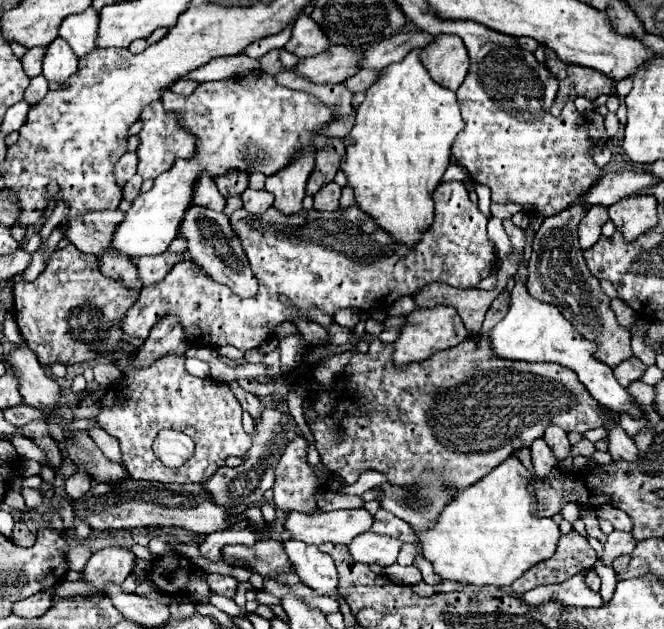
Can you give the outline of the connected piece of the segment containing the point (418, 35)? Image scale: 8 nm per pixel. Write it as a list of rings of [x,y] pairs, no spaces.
[[[421,30],[415,32],[401,32],[395,34],[379,44],[373,44],[367,48],[359,60],[359,68],[371,68],[371,70],[383,70],[385,66],[399,62],[411,48],[423,48],[433,40],[431,34],[425,34]]]

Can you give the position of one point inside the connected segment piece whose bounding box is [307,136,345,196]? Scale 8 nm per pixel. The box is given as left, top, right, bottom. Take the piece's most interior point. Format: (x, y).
(327, 160)

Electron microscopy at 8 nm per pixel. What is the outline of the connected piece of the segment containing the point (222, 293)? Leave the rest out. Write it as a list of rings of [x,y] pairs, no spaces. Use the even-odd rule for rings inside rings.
[[[441,182],[433,200],[435,220],[413,246],[397,242],[357,204],[333,212],[301,210],[295,214],[283,214],[271,206],[261,216],[239,208],[233,212],[231,226],[259,280],[257,296],[243,300],[227,292],[227,286],[215,282],[199,264],[181,260],[161,282],[141,290],[139,300],[123,320],[123,330],[145,340],[161,318],[177,316],[189,346],[221,348],[229,344],[249,352],[271,340],[275,326],[293,322],[297,316],[309,320],[313,308],[329,316],[345,308],[381,310],[385,302],[389,308],[397,298],[411,296],[435,280],[455,288],[475,288],[483,280],[483,272],[487,278],[495,264],[495,250],[485,230],[487,218],[469,200],[463,182]],[[279,294],[287,296],[291,306],[279,302]]]

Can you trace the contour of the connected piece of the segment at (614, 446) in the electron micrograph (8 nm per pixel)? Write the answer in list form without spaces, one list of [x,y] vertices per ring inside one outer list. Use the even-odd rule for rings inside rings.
[[[619,426],[611,428],[609,432],[609,454],[613,456],[613,460],[625,460],[625,462],[635,462],[639,458],[635,442]]]

